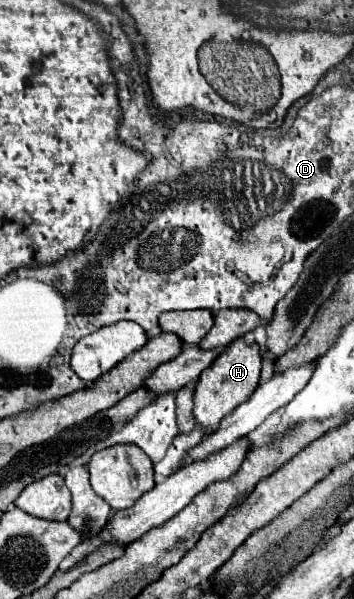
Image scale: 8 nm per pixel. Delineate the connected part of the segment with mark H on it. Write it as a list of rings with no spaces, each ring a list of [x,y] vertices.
[[[240,337],[232,341],[216,359],[216,363],[212,363],[212,367],[200,375],[194,391],[194,417],[206,433],[216,431],[216,427],[220,427],[220,421],[226,415],[230,415],[232,409],[236,409],[238,405],[246,403],[246,399],[252,397],[252,393],[260,385],[260,369],[262,369],[260,349],[256,345],[246,345],[244,339]]]

